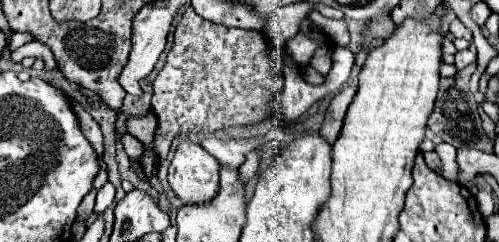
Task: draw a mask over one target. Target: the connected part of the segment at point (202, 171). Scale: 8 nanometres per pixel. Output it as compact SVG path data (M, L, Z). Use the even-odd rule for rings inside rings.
M181 141L175 149L169 183L183 203L205 203L219 191L219 163L195 141Z

